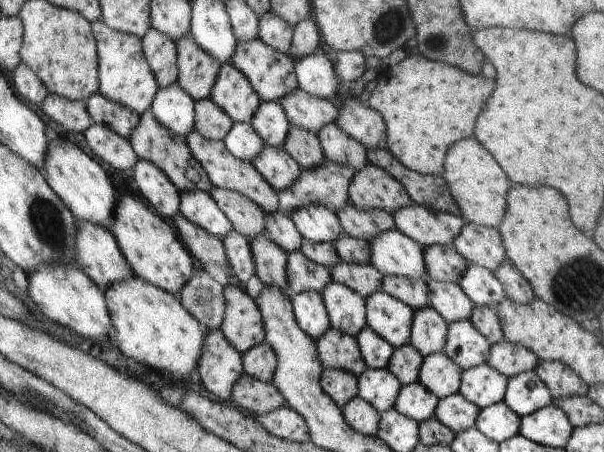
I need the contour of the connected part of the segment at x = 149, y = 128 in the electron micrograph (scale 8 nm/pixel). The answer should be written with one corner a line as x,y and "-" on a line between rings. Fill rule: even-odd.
149,109
140,113
139,123
136,129
132,131
128,139
132,145
133,151
138,155
138,159
146,159
154,163
163,173
173,182
173,185
181,192
193,190
211,191
212,183
205,171
200,170
201,177
197,183
191,181
185,175
187,167
198,167
189,146
186,144
186,139
182,135
174,134
171,130
167,130
165,126
161,125
157,119
154,118
154,113

